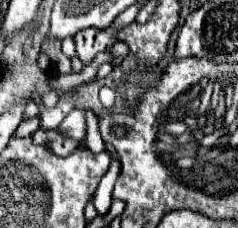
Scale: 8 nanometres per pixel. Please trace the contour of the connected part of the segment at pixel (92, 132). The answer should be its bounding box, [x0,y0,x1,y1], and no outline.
[85,109,107,153]

